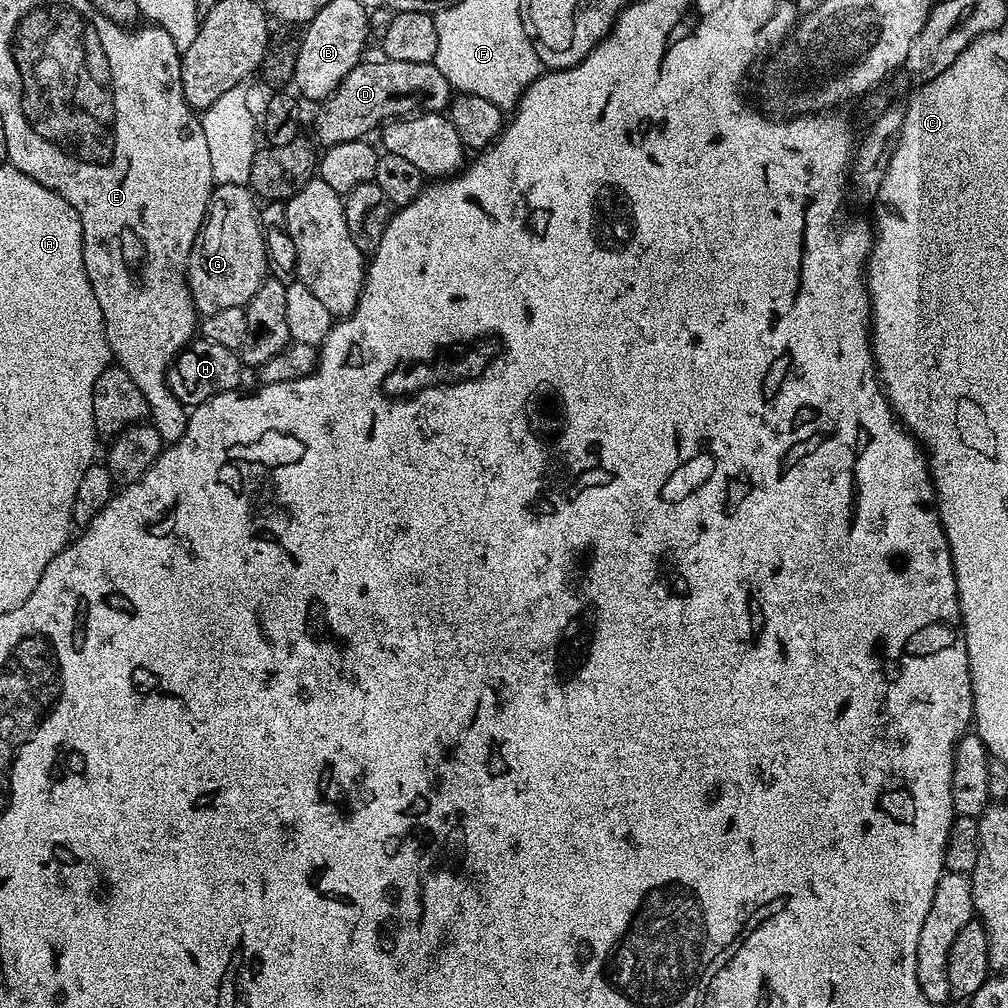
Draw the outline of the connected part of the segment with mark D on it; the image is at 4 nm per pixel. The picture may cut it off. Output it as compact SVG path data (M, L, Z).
M365 59L354 66L327 100L319 101L312 128L324 148L338 142L363 140L385 122L425 110L443 113L454 99L454 89L433 63Z

